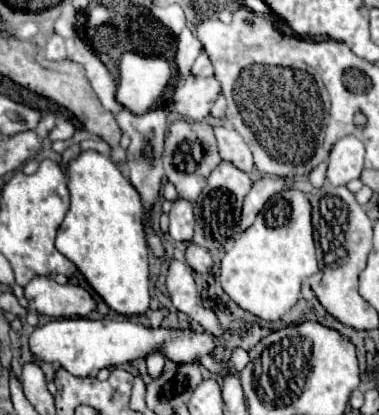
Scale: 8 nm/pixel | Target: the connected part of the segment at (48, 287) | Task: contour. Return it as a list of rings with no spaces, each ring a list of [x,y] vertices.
[[[34,276],[24,286],[24,298],[30,310],[54,318],[84,318],[96,310],[96,302],[84,288],[58,284],[50,276]]]

